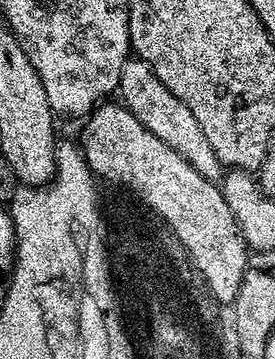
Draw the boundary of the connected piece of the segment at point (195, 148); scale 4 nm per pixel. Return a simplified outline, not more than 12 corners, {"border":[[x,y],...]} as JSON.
{"border":[[139,59],[118,97],[146,131],[214,182],[218,159],[190,107]]}

